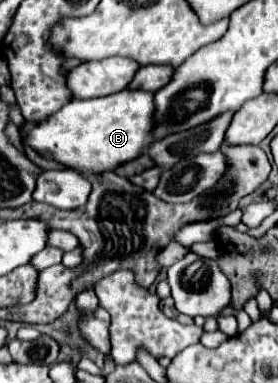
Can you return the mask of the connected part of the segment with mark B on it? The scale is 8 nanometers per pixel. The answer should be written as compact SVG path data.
M122 90L118 94L110 94L106 98L92 100L72 100L62 106L58 112L48 116L42 122L24 122L20 132L24 136L24 144L36 150L38 154L48 156L50 160L76 170L80 174L98 174L106 170L114 170L118 164L124 164L152 142L152 102L150 92Z

